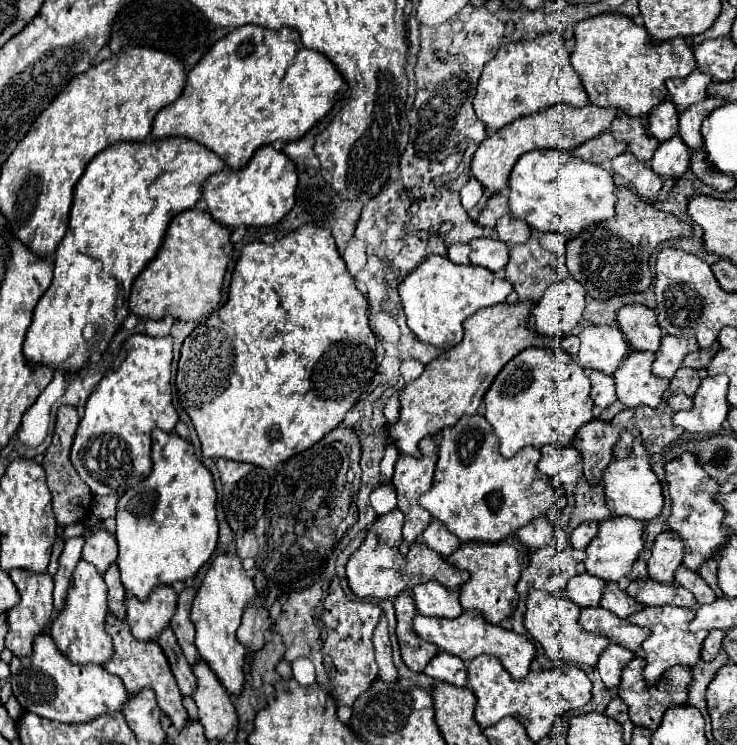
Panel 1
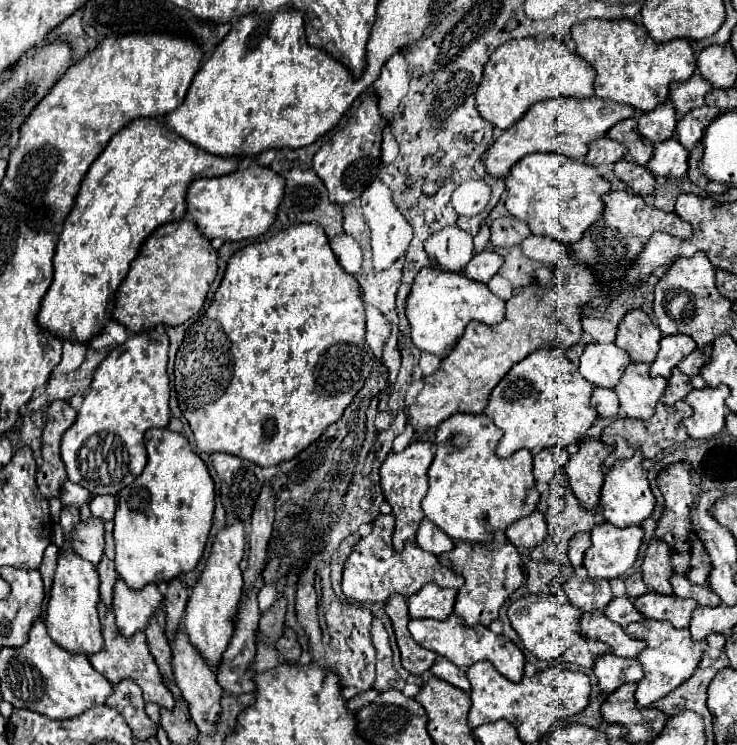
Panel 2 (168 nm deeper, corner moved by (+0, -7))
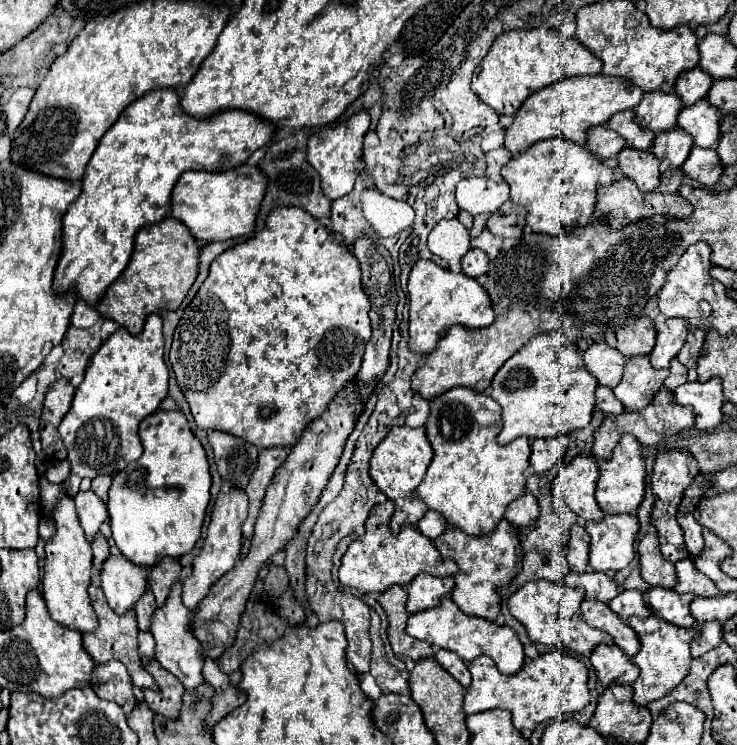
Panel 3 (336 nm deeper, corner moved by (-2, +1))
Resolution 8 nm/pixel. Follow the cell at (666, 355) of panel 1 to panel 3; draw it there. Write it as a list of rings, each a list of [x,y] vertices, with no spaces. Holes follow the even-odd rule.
[[[666,318],[664,322],[656,324],[656,346],[650,352],[652,366],[658,368],[670,368],[670,360],[678,354],[678,350],[684,346],[688,336],[688,322],[684,318]]]

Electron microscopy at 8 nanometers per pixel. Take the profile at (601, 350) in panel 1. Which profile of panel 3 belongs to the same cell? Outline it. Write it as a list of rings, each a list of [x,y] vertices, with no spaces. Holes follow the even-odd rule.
[[[596,342],[584,352],[586,370],[598,380],[600,386],[616,388],[624,374],[624,356],[610,348],[606,342]]]

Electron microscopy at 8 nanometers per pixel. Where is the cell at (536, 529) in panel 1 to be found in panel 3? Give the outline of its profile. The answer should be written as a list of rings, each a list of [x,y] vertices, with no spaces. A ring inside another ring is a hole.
[[[526,492],[506,508],[504,518],[516,528],[526,528],[536,522],[538,514],[540,514],[540,508],[538,508],[536,498],[530,492]]]

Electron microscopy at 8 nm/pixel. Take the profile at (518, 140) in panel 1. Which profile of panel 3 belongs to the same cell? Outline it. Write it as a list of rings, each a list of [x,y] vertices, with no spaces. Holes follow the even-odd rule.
[[[596,74],[596,76],[564,78],[526,98],[526,102],[514,114],[514,122],[506,128],[504,146],[512,154],[520,154],[534,142],[552,136],[560,136],[584,146],[588,128],[608,122],[610,116],[614,116],[620,110],[636,108],[642,100],[642,94],[644,92],[640,88],[628,84],[628,80],[620,80],[618,76]]]

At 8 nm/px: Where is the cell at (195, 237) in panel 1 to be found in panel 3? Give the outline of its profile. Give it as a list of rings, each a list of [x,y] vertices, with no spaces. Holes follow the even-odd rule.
[[[164,218],[158,224],[144,226],[134,238],[134,250],[122,276],[118,276],[100,298],[96,310],[132,334],[140,334],[144,320],[152,312],[178,310],[198,274],[200,248],[196,240],[176,218]]]

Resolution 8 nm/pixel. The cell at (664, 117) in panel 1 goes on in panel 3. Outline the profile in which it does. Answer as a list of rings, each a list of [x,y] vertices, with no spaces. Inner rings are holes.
[[[646,92],[636,108],[636,116],[644,128],[650,128],[654,134],[658,134],[676,126],[680,110],[682,104],[676,92]]]

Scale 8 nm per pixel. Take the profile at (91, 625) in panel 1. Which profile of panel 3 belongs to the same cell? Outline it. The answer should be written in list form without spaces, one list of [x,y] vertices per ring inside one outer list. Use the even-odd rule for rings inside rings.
[[[64,494],[52,510],[52,518],[56,524],[54,536],[46,542],[46,560],[44,560],[44,576],[42,576],[42,596],[46,600],[50,616],[62,626],[92,632],[98,628],[98,618],[90,606],[88,586],[90,586],[90,568],[92,568],[92,552],[90,542],[80,528],[74,500]]]

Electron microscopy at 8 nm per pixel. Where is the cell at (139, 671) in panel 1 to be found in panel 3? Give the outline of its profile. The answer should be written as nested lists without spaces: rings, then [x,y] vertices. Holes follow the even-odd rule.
[[[90,586],[88,588],[88,594],[90,594],[90,602],[92,602],[92,608],[96,610],[96,616],[98,616],[98,628],[94,632],[88,632],[84,634],[84,648],[86,652],[94,658],[94,662],[102,664],[102,662],[108,662],[108,660],[120,660],[128,672],[130,672],[130,678],[132,678],[132,684],[138,686],[138,688],[156,688],[156,682],[154,678],[144,670],[142,662],[140,662],[140,654],[138,654],[138,640],[136,640],[136,634],[138,634],[138,626],[136,626],[136,614],[132,610],[128,610],[124,616],[116,616],[108,604],[106,604],[106,598],[102,594],[102,590],[98,586]]]

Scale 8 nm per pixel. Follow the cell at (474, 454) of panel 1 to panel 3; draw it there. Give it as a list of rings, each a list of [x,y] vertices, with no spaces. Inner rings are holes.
[[[464,386],[450,388],[442,394],[438,394],[436,398],[432,398],[428,404],[430,404],[430,414],[428,414],[424,428],[426,428],[426,438],[430,442],[432,450],[434,450],[434,458],[428,466],[424,480],[416,488],[416,494],[426,502],[428,508],[440,512],[446,518],[448,524],[452,524],[452,526],[456,526],[456,528],[460,528],[460,530],[464,530],[466,534],[472,534],[472,536],[488,534],[502,520],[508,504],[524,494],[524,486],[526,486],[524,470],[530,464],[528,462],[530,442],[528,442],[528,438],[520,436],[520,438],[512,440],[510,444],[500,446],[496,442],[496,436],[498,436],[500,426],[502,426],[498,404],[490,396],[484,396],[484,394],[480,394],[472,388],[464,388]],[[482,408],[490,410],[496,416],[494,424],[478,426],[478,422],[474,420],[474,414]]]

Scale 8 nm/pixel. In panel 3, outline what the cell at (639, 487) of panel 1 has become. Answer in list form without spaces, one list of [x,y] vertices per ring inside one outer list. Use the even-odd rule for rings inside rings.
[[[624,434],[614,448],[610,460],[600,464],[600,478],[596,484],[596,502],[606,514],[636,514],[636,508],[644,496],[644,460],[640,454],[640,444],[632,434]]]

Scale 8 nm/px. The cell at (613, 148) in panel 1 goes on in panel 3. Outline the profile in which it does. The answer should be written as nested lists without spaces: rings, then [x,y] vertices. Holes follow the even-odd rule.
[[[594,126],[588,130],[588,142],[586,144],[588,144],[588,150],[596,158],[608,160],[610,156],[618,154],[626,146],[626,140],[606,126]]]

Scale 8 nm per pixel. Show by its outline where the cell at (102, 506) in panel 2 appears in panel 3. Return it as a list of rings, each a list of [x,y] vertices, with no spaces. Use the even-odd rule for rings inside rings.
[[[96,476],[92,480],[92,492],[96,492],[100,496],[100,500],[108,500],[108,490],[110,490],[110,476]]]

